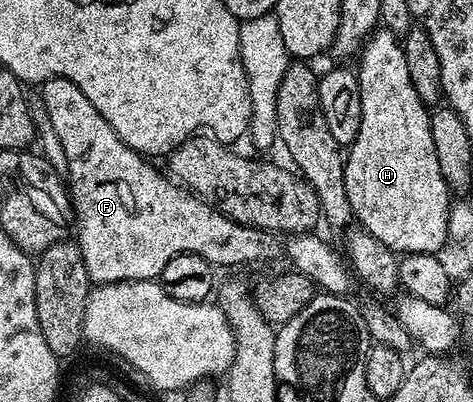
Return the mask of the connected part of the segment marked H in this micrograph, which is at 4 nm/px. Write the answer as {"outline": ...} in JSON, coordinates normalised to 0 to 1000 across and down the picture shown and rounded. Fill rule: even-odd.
{"outline":[[[799,70],[782,85],[759,137],[763,157],[751,164],[759,199],[759,229],[767,259],[767,289],[759,308],[759,338],[729,383],[729,455],[734,498],[742,498],[746,540],[761,570],[784,577],[793,597],[818,607],[841,637],[860,632],[924,632],[951,600],[949,527],[953,475],[928,428],[928,398],[920,391],[920,358],[911,351],[909,276],[886,249],[877,209],[860,182],[860,149],[850,97],[825,75]]]}

